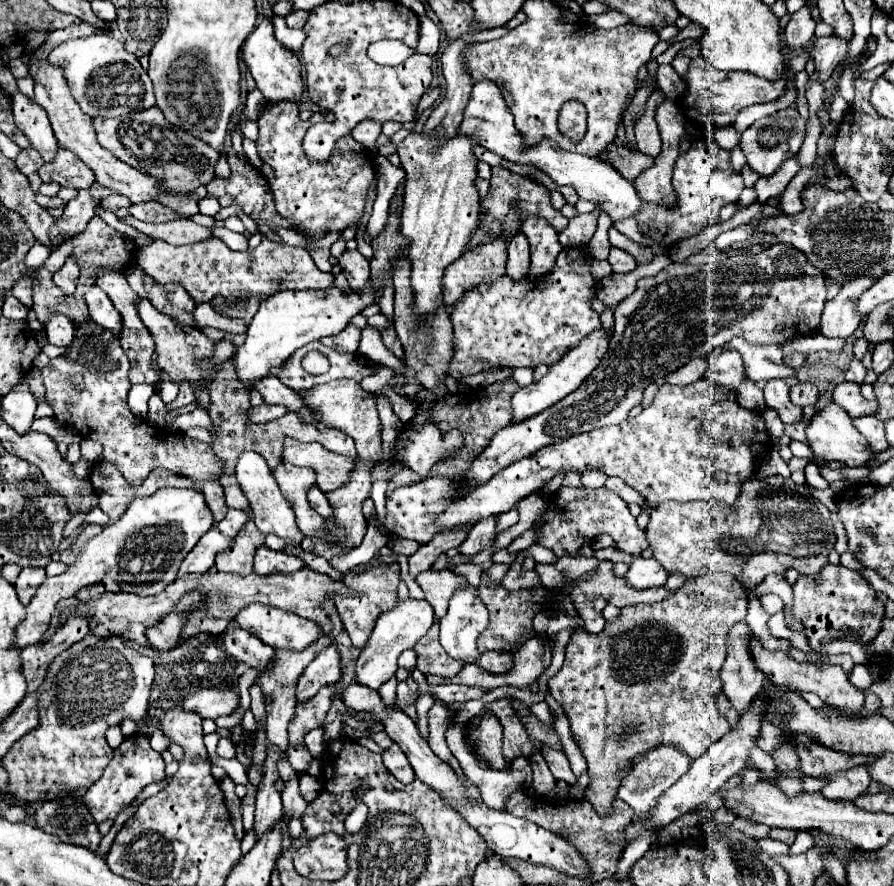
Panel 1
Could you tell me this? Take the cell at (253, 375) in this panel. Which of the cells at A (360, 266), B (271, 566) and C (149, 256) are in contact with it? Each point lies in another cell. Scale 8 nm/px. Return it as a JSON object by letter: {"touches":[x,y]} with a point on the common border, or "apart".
{"A":{"touches":[362,290]},"B":"apart","C":{"touches":[301,289]}}

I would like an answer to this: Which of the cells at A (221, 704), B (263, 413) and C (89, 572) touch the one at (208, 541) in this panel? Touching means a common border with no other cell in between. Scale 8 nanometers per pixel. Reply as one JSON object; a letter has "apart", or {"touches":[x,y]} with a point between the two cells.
{"A":"apart","B":"apart","C":{"touches":[191,549]}}

